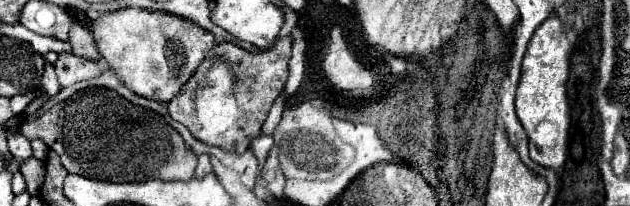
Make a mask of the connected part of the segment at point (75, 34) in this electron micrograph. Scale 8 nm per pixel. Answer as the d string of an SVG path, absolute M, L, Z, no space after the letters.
M73 24L69 44L71 44L75 56L83 56L83 58L89 58L89 60L99 60L101 58L99 52L97 52L97 46L95 46L93 34L79 24Z

